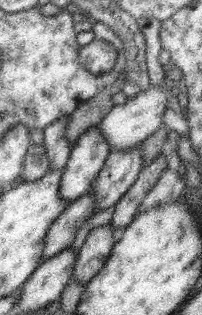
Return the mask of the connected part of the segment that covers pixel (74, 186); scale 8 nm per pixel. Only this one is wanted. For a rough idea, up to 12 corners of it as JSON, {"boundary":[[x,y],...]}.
{"boundary":[[96,125],[76,139],[58,184],[66,204],[91,189],[110,151]]}

